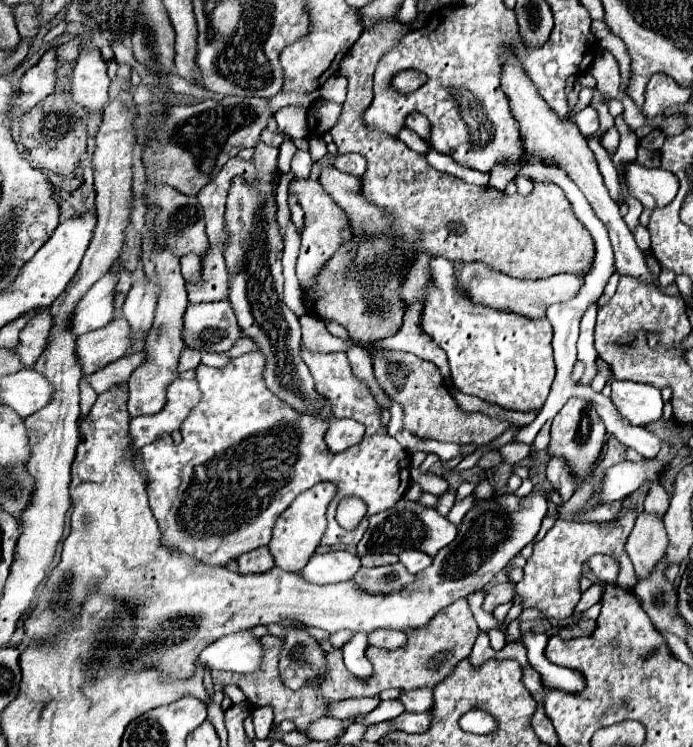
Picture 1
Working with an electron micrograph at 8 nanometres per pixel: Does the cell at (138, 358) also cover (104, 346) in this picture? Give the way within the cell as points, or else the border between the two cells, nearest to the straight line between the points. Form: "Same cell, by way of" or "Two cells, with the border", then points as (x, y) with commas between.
Two cells, with the border (89, 374), (95, 373), (98, 369), (102, 369), (102, 367), (129, 354)

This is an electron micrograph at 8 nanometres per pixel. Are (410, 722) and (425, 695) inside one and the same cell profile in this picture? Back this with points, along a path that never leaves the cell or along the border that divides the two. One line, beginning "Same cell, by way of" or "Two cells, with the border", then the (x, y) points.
Two cells, with the border (405, 710), (410, 713), (419, 714), (431, 712)

